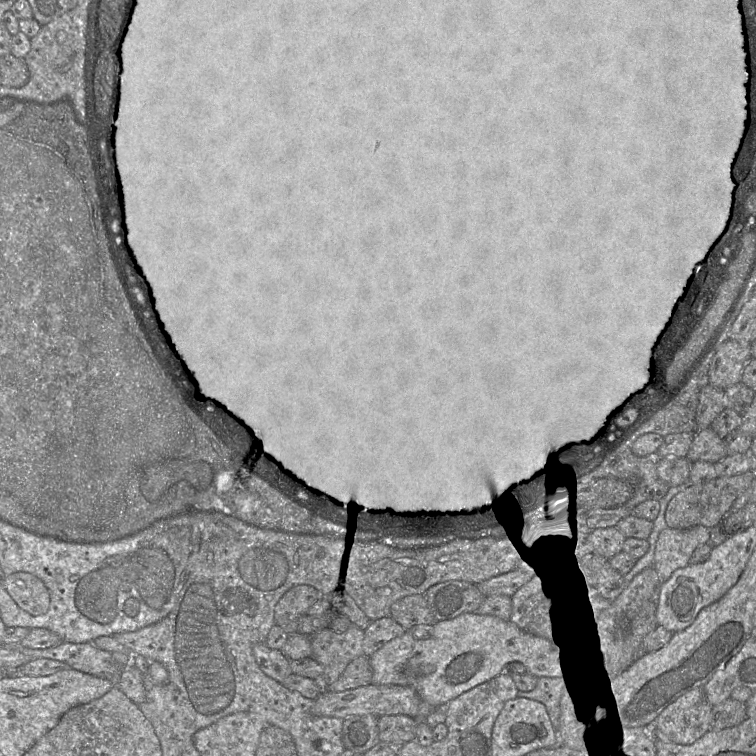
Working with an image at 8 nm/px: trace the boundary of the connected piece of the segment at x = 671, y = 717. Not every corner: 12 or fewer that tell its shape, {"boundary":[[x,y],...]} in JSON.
{"boundary":[[703,688],[656,718],[656,738],[693,744],[710,730]]}

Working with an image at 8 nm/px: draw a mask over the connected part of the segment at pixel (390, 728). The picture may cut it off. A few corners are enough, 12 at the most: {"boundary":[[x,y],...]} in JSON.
{"boundary":[[406,715],[378,718],[379,740],[416,740],[418,721]]}

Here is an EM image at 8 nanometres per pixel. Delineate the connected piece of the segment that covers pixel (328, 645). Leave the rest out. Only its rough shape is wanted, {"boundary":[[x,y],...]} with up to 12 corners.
{"boundary":[[365,629],[309,635],[311,658],[327,688],[363,656]]}

